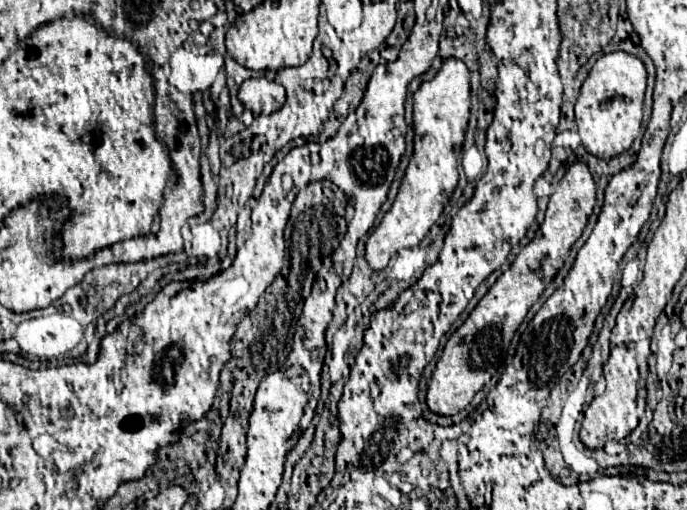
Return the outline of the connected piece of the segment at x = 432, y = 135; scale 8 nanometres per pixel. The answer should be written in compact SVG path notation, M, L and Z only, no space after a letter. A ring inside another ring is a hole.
M449 57L443 61L439 73L431 81L423 81L413 93L413 157L409 159L405 177L391 209L385 213L379 227L367 237L365 259L373 271L385 269L389 259L399 249L419 245L449 201L459 181L457 155L461 151L469 121L469 91L469 69L463 61Z

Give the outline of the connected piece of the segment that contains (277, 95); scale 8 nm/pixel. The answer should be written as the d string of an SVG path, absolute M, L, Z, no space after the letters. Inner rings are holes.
M255 77L243 81L237 97L247 109L253 111L253 115L269 115L285 103L285 89L275 81Z

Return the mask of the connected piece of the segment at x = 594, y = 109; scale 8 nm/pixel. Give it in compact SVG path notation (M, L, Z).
M615 51L597 59L587 79L583 81L581 93L575 103L575 123L587 153L599 159L611 159L631 147L641 127L645 85L647 71L635 55Z

